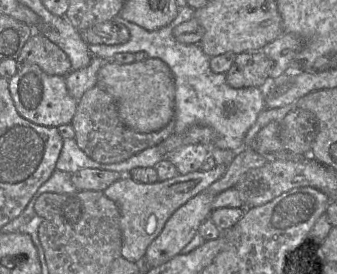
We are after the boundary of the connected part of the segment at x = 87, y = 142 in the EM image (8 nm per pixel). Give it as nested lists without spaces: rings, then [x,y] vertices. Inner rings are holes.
[[[98,85],[86,91],[77,102],[71,125],[79,148],[101,164],[124,162],[148,148],[160,145],[174,133],[174,117],[166,127],[156,132],[139,133],[126,127],[119,117],[114,98]]]

